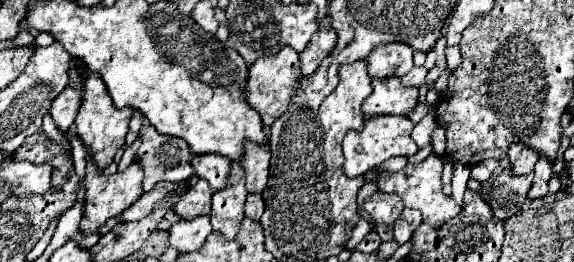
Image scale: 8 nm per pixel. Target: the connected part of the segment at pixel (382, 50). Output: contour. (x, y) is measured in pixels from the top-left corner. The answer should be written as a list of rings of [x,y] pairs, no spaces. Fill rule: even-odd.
[[[404,42],[382,44],[366,58],[368,74],[372,78],[382,78],[382,76],[402,78],[414,66],[412,56],[414,56],[414,50]]]

